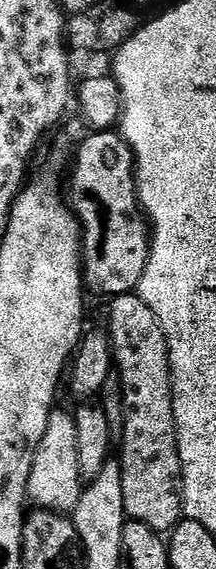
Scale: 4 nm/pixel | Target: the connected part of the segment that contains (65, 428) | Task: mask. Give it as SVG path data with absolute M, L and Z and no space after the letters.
M53 411L47 418L47 430L43 430L43 438L33 455L33 465L29 475L27 496L32 503L33 500L37 503L34 505L38 509L69 514L79 502L83 481L79 470L77 443L73 412Z

